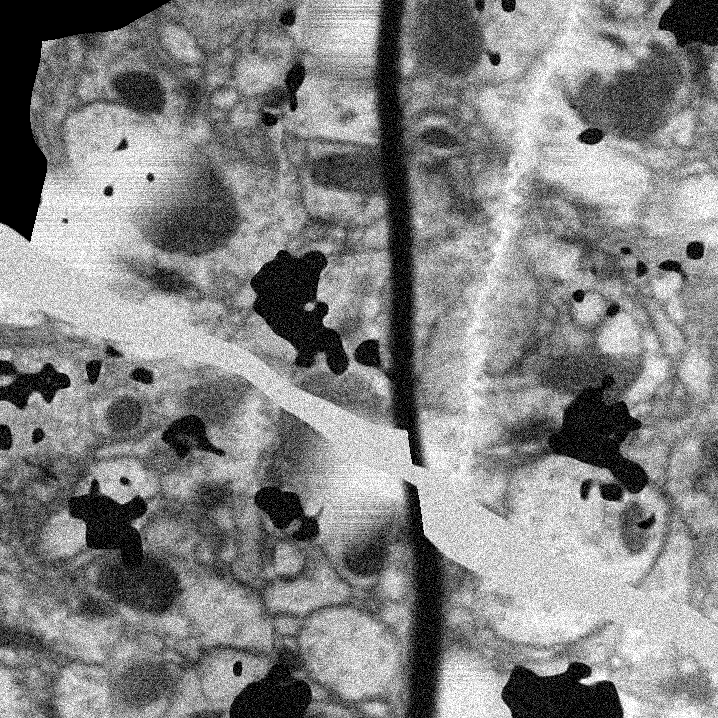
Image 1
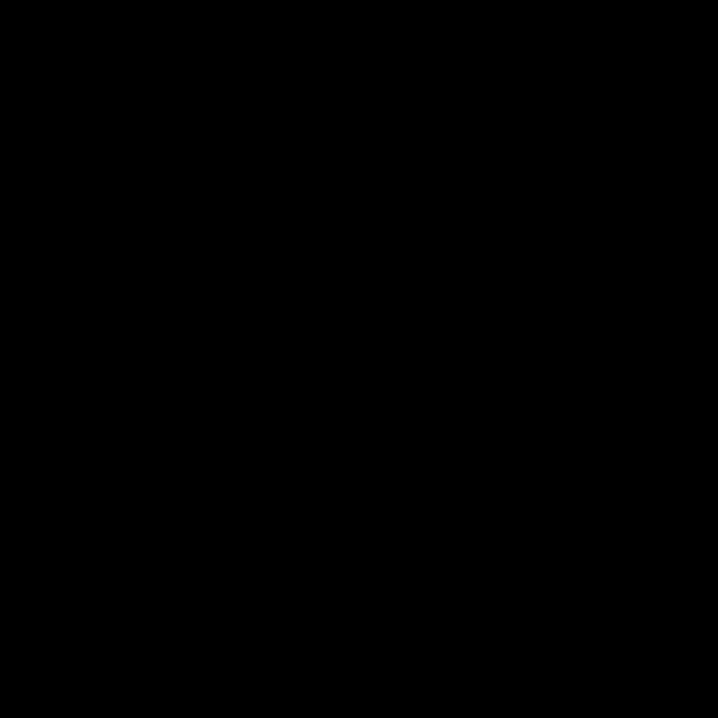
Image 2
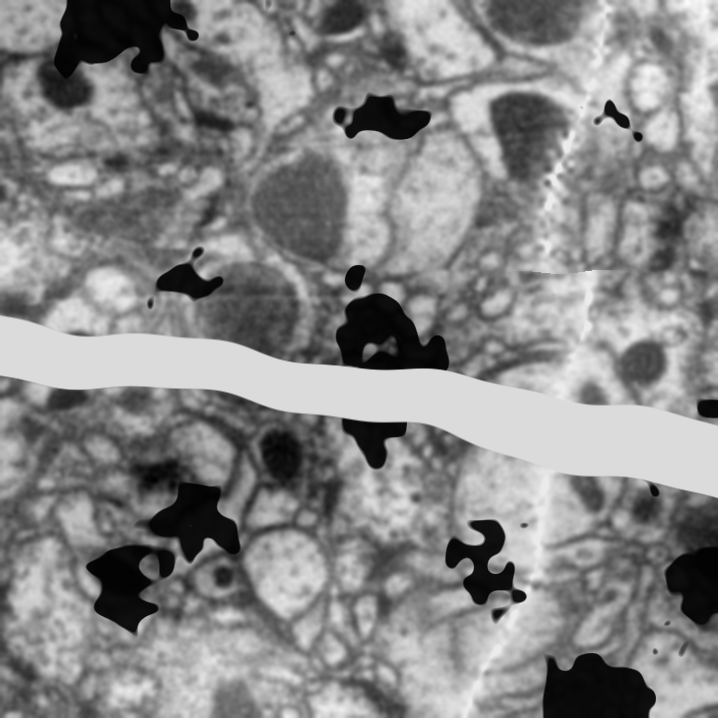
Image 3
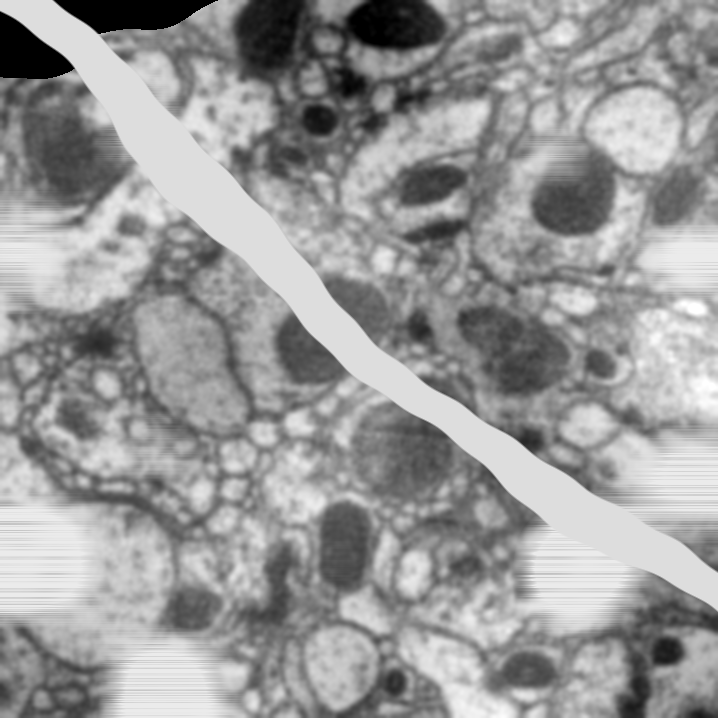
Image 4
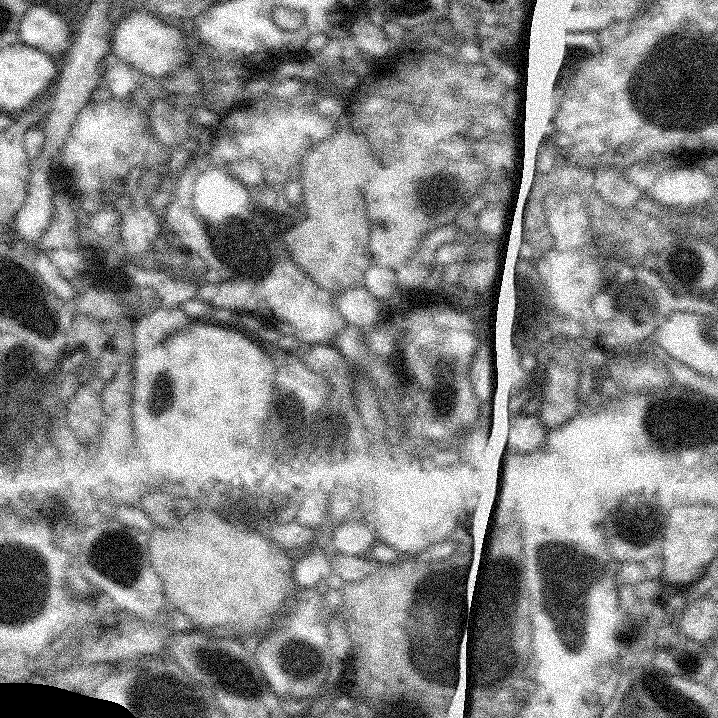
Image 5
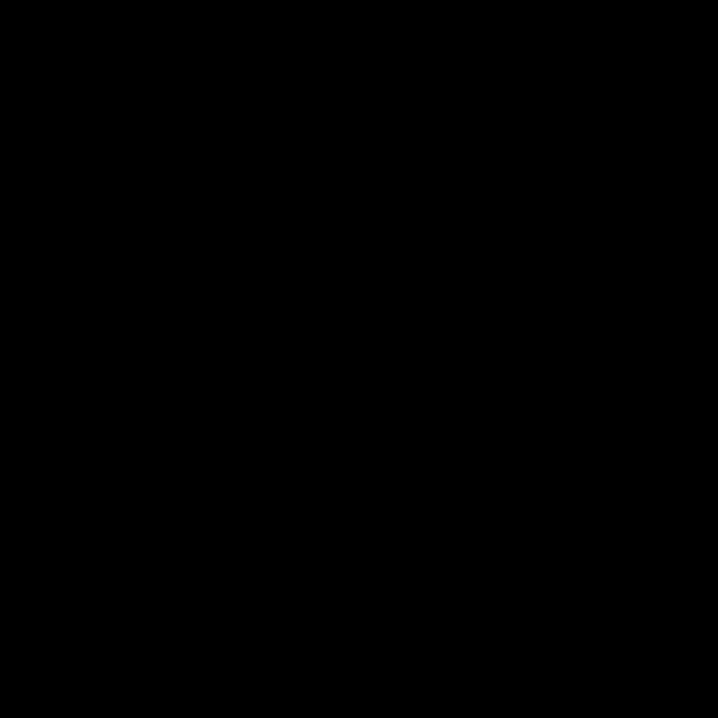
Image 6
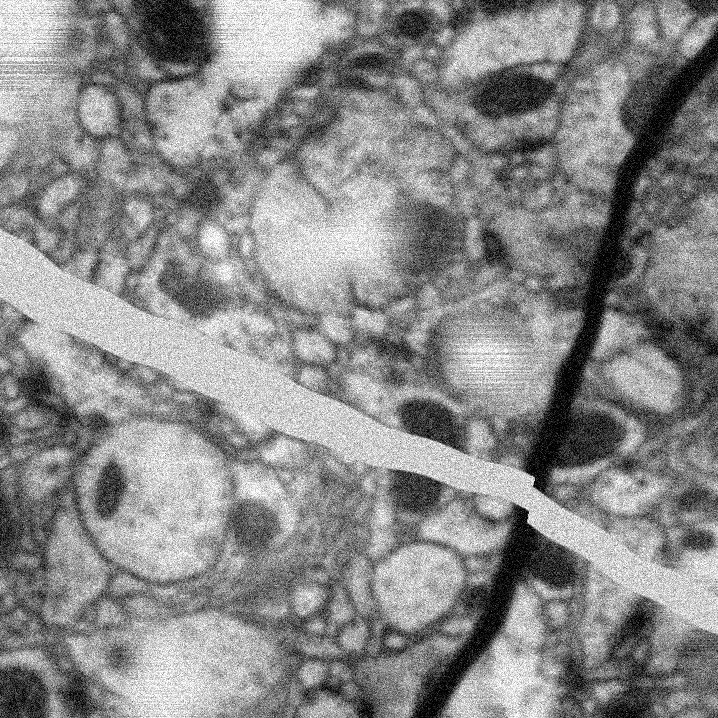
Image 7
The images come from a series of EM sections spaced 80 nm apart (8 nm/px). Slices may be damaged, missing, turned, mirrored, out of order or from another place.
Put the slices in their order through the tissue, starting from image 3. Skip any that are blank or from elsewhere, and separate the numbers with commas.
3, 4, 7, 1, 5

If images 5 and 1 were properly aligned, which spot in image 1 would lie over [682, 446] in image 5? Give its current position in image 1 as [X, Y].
[136, 598]

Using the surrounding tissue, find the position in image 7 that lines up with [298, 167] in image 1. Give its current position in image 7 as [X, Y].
[560, 92]

